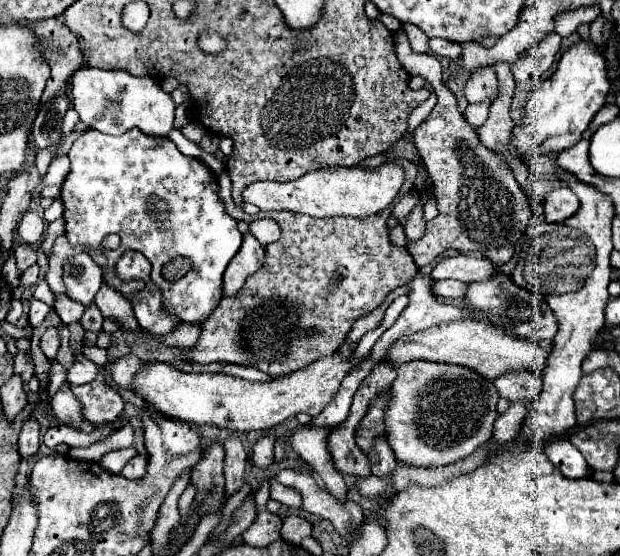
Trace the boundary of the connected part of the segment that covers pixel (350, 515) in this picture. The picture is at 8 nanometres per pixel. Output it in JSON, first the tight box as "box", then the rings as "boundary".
{"box":[275,470,363,538],"boundary":[[[279,470],[275,476],[277,482],[281,482],[283,486],[291,486],[295,488],[301,496],[303,496],[303,510],[325,518],[333,524],[333,528],[345,538],[345,530],[349,530],[349,526],[359,526],[363,522],[363,510],[359,504],[355,504],[353,500],[337,500],[333,498],[333,494],[323,492],[311,474],[303,474],[297,470]]]}

